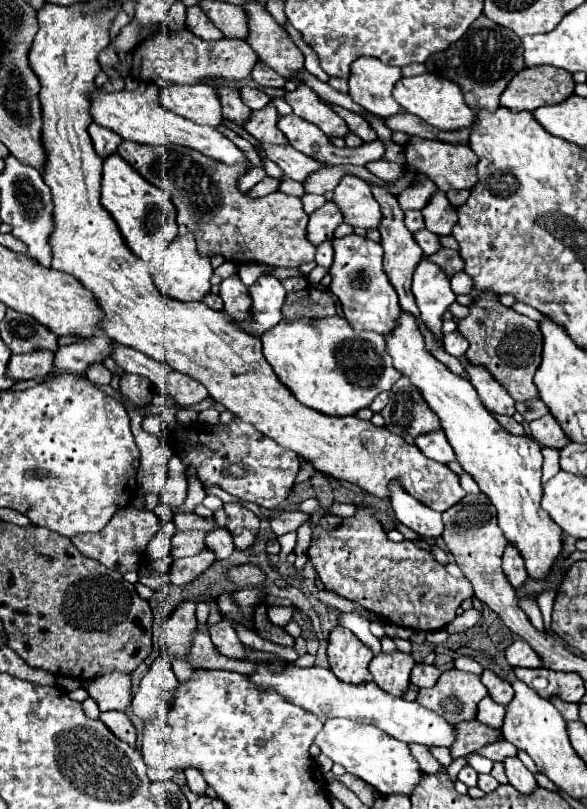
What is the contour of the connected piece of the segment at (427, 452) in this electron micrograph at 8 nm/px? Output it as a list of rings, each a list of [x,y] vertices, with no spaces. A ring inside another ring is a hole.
[[[434,430],[432,434],[420,434],[420,436],[414,438],[414,442],[416,442],[416,446],[422,450],[422,454],[426,458],[432,458],[432,460],[442,462],[442,464],[448,464],[448,462],[456,460],[454,450],[448,444],[442,430]]]

